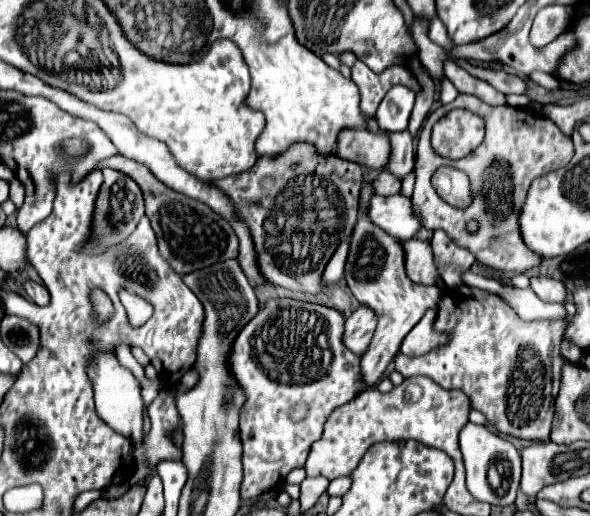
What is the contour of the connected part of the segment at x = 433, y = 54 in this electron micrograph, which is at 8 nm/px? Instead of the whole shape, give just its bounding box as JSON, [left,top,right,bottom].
[414,19,446,103]

